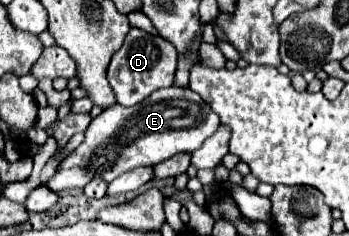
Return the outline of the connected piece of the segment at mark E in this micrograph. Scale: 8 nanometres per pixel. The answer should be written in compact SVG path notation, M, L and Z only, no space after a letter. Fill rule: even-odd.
M172 85L168 89L160 89L134 107L122 107L116 103L92 119L86 129L84 143L60 163L48 187L52 191L74 187L82 189L96 173L110 183L128 169L154 167L176 153L194 153L218 127L220 119L216 113L188 87ZM96 159L100 161L98 167L94 167Z

